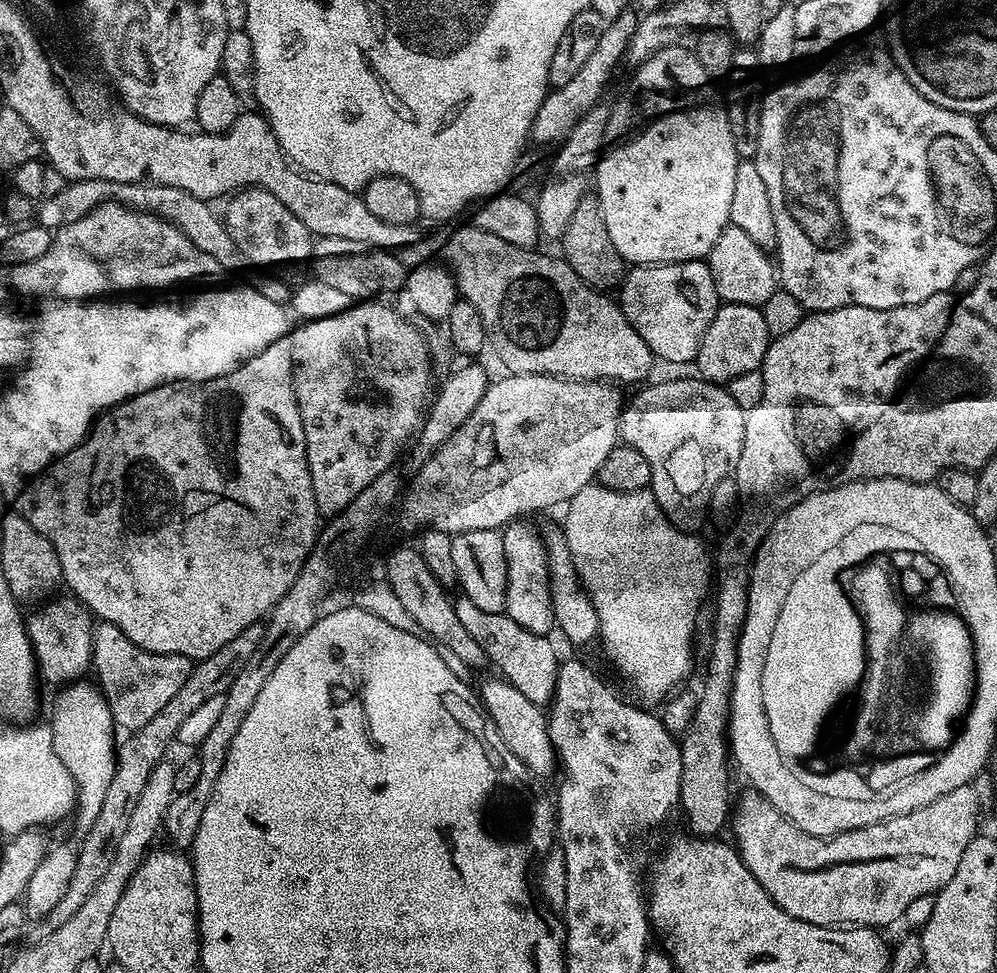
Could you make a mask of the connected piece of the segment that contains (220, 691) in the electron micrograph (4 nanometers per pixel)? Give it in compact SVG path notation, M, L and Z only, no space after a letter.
M263 623L246 626L246 630L242 630L242 634L237 634L236 637L230 638L230 642L226 642L226 646L222 646L222 650L214 650L214 654L210 654L210 658L195 661L186 682L182 682L182 690L178 690L178 694L174 694L174 698L170 698L170 702L166 702L166 706L162 706L162 710L158 710L158 714L154 714L154 718L150 718L150 722L146 722L146 726L142 726L137 732L127 733L119 741L114 778L110 778L110 787L106 789L106 794L102 798L98 818L94 818L94 826L90 826L88 833L79 837L78 866L74 866L74 878L70 878L70 887L66 889L62 902L58 902L58 906L54 906L54 910L50 910L50 914L46 914L46 918L29 923L25 927L22 937L25 945L37 944L50 938L50 934L54 934L54 930L58 930L58 926L65 924L85 904L86 898L90 898L94 886L98 886L98 882L102 882L106 870L110 870L110 862L114 862L116 847L118 842L122 842L126 822L130 822L130 813L134 811L134 806L146 786L146 778L150 778L154 766L165 759L164 751L176 744L178 726L182 726L182 722L186 722L186 717L193 710L198 710L198 706L202 706L202 702L206 702L206 698L222 696L227 692L230 682L234 682L234 678L238 678L238 670L242 670L242 666L246 666L246 662L250 662L254 650L258 650L258 646L262 646L264 629Z

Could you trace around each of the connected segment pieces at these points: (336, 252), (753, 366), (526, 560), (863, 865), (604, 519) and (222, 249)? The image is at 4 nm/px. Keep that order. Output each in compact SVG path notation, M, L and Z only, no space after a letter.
M322 236L313 243L310 265L315 279L342 290L352 296L353 301L368 302L373 298L384 298L395 294L404 285L406 265L395 252L372 248L362 242L349 242L337 236Z
M721 303L700 339L694 368L700 371L697 373L703 379L727 386L731 380L738 378L738 374L750 374L763 365L769 343L766 318L762 318L759 307Z
M521 518L505 524L502 529L502 550L506 550L506 602L504 612L522 626L522 630L530 630L530 634L548 636L556 628L554 606L550 606L550 578L546 566L546 550L544 541L534 529L528 525L527 519Z
M972 784L958 786L958 790L942 794L942 798L930 802L930 806L922 806L922 810L910 810L910 814L858 830L839 832L837 836L806 834L785 818L763 794L747 790L741 794L737 804L735 801L730 829L736 835L734 844L744 859L744 865L786 914L802 922L825 926L881 926L899 921L914 898L935 894L950 882L950 878L954 878L962 853L978 834L980 796L974 789Z
M599 482L586 485L566 505L568 517L562 520L566 534L566 542L570 546L570 554L574 554L574 566L580 575L580 583L584 591L594 602L594 610L598 610L600 619L599 639L604 640L604 648L612 659L612 664L632 683L632 688L644 700L649 700L652 706L659 705L677 686L683 685L684 680L692 672L692 635L696 632L696 619L700 616L700 607L704 604L704 595L710 592L710 552L704 549L702 541L691 531L676 528L666 518L666 514L658 506L656 496L648 488L637 492L619 492L602 486Z
M73 180L65 183L56 193L45 195L39 201L39 227L53 230L63 228L64 225L82 218L92 208L105 204L107 200L115 200L117 204L124 204L136 212L149 212L151 216L169 220L175 228L182 230L182 234L186 234L186 238L190 238L190 242L194 242L198 250L202 250L202 254L210 254L210 258L214 258L214 262L218 262L218 266L223 268L225 273L249 271L246 254L242 254L242 250L238 250L238 245L234 243L234 238L230 238L223 219L212 209L215 207L202 198L194 198L194 194L186 194L186 190L178 190L178 186L147 182L119 184L105 180Z

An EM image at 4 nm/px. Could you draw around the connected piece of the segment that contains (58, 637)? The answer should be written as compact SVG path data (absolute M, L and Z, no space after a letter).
M52 598L43 606L37 607L37 612L27 617L26 627L32 653L36 655L36 670L41 681L55 686L63 686L73 683L85 675L84 671L89 671L92 662L92 629L94 627L94 617L79 600L67 598L68 600L56 600Z

